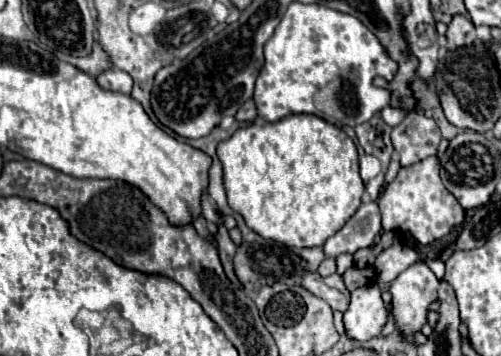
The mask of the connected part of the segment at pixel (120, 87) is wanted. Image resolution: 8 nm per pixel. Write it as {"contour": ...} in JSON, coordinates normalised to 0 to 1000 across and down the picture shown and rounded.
{"contour":[[[240,194],[204,199],[192,216],[192,233],[212,256],[232,256],[232,261],[251,261],[251,267],[263,256],[263,216]]]}

